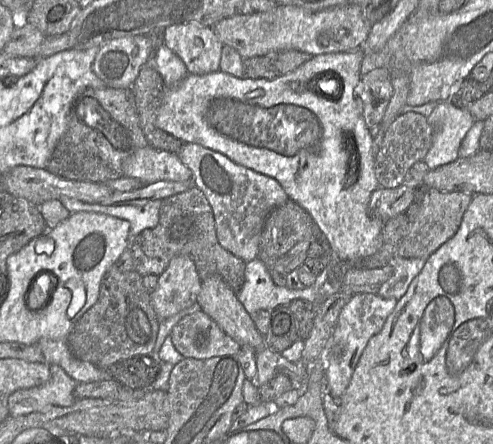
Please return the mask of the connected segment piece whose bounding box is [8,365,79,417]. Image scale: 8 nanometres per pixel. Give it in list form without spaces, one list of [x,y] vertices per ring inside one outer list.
[[[58,365],[50,366],[50,378],[41,386],[22,389],[14,392],[8,399],[8,410],[10,417],[24,416],[34,412],[41,412],[46,408],[70,407],[76,401],[74,391],[77,383]]]

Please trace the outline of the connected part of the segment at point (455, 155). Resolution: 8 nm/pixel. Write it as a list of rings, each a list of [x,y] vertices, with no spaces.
[[[442,101],[428,116],[428,122],[433,129],[433,143],[423,161],[434,170],[459,158],[460,145],[476,119],[466,108]]]

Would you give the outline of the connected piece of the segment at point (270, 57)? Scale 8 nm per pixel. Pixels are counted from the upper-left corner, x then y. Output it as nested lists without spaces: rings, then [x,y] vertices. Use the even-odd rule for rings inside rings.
[[[281,50],[263,56],[245,58],[244,76],[248,79],[273,80],[297,69],[312,57],[298,50]]]

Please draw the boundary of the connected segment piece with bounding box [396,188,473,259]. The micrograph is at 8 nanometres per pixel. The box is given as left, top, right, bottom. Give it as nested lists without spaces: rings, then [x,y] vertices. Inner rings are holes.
[[[420,188],[419,211],[415,219],[409,223],[407,234],[400,242],[396,256],[427,259],[456,234],[472,197],[473,194],[468,192]]]

